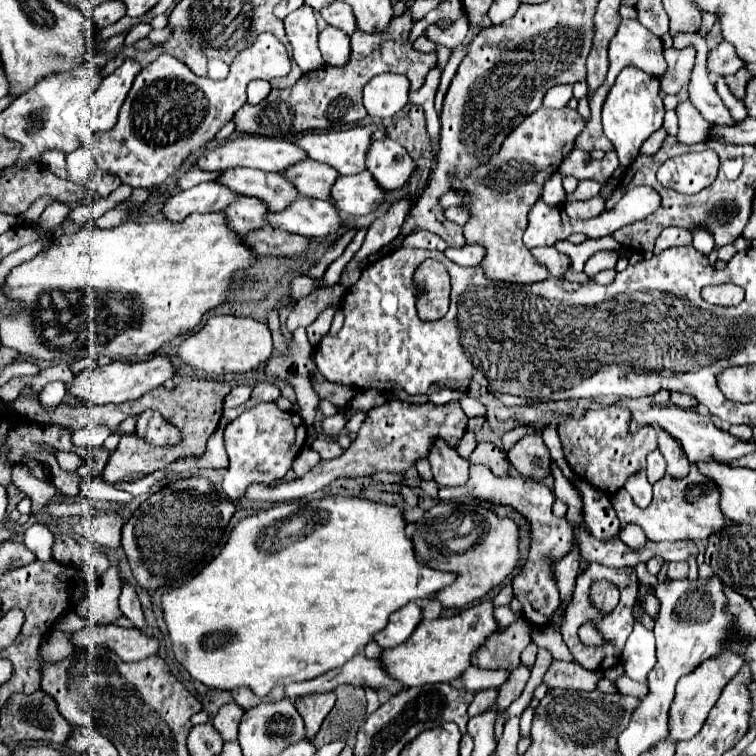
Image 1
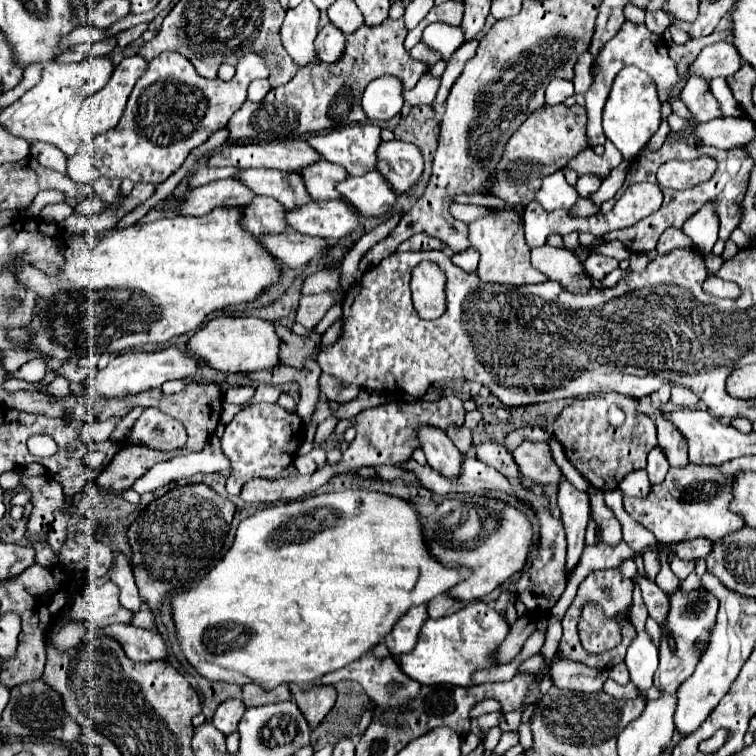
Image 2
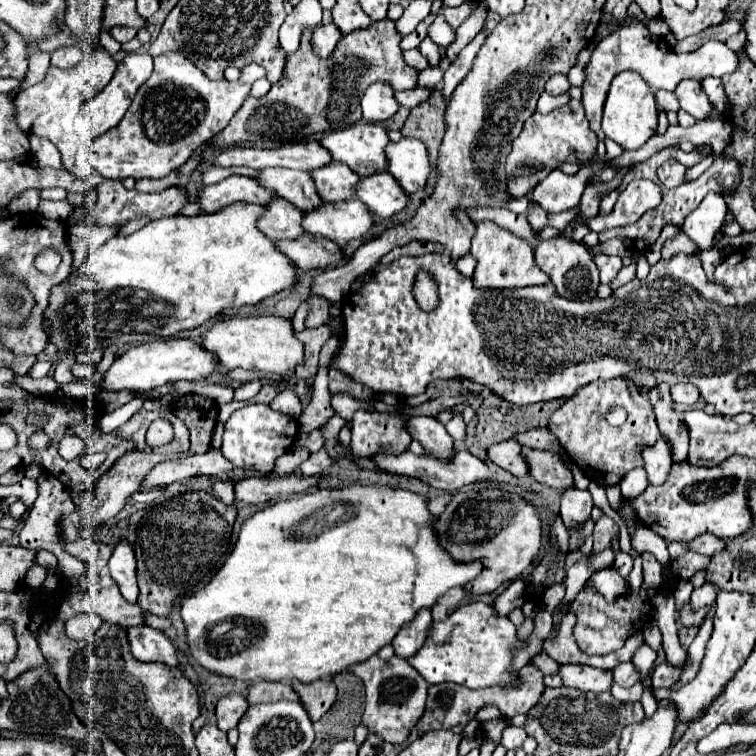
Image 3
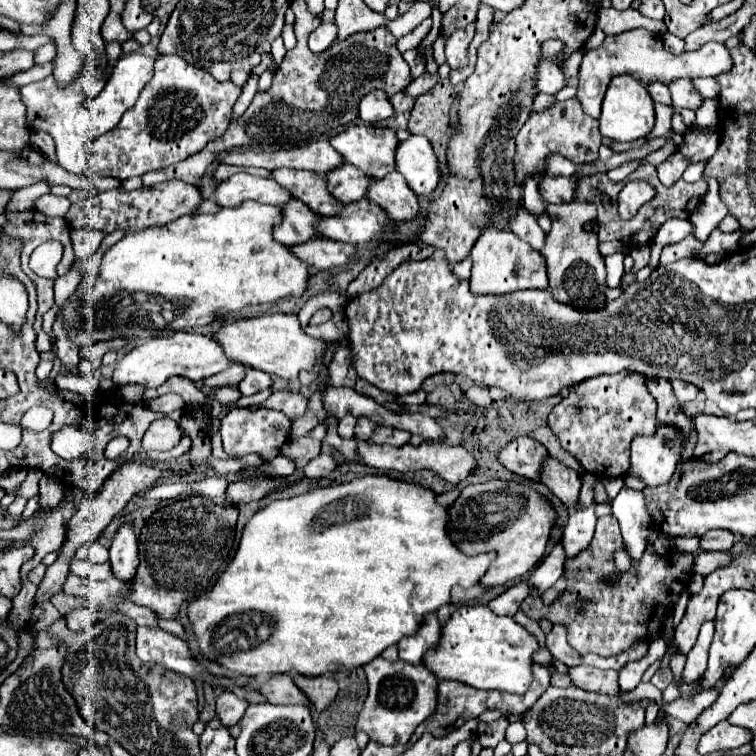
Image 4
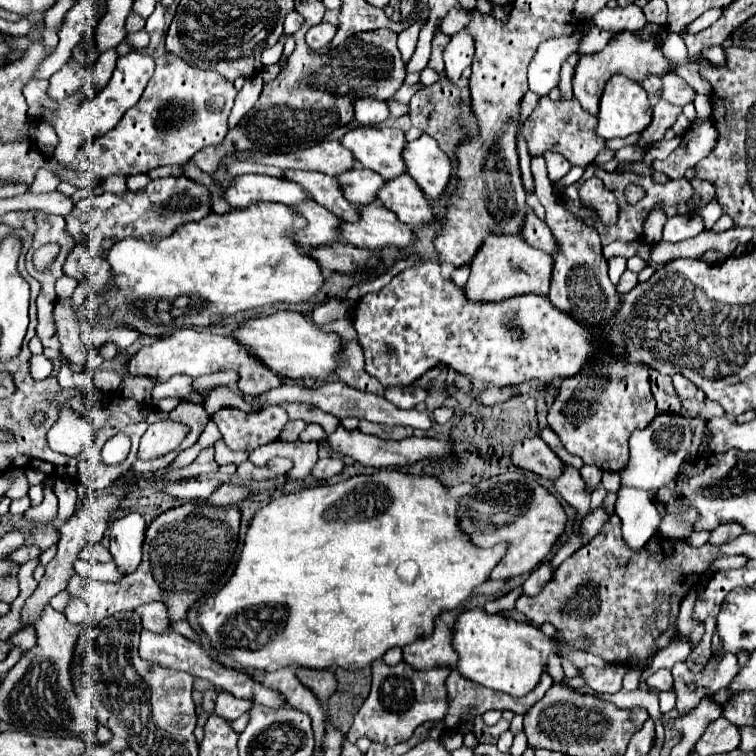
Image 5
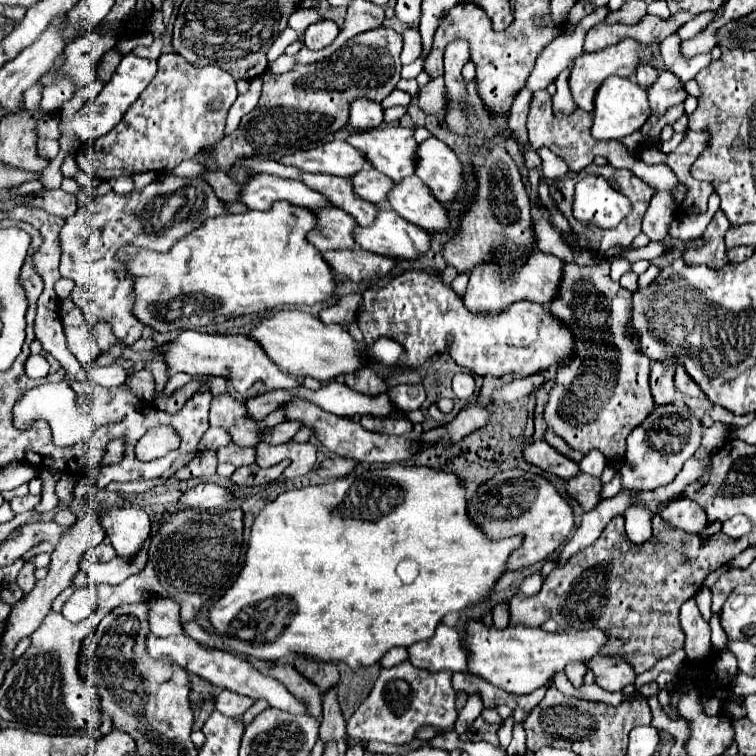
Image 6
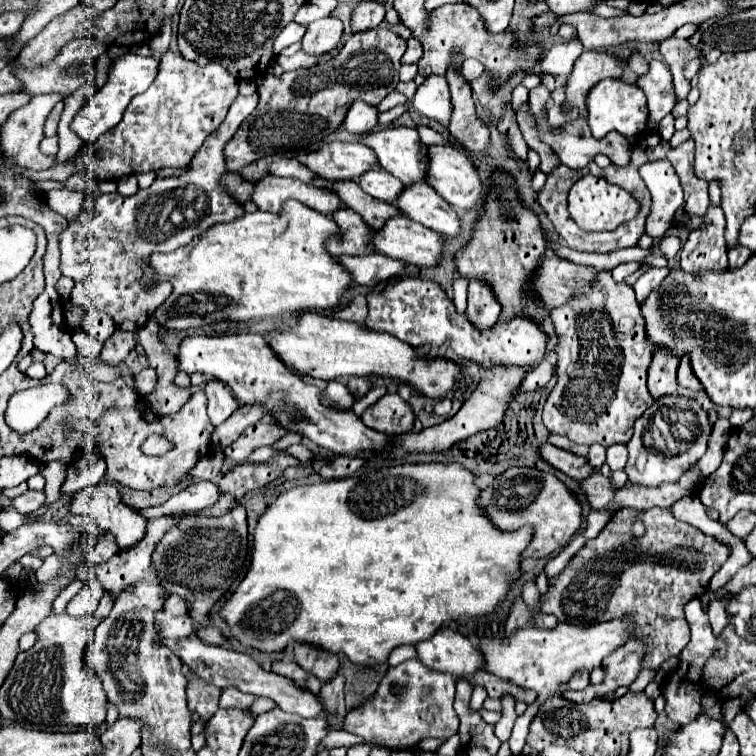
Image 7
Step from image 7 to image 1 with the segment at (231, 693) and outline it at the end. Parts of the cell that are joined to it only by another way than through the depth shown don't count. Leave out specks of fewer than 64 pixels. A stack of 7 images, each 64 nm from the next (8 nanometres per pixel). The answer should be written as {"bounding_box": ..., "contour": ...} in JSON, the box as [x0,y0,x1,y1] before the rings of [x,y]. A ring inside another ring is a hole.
{"bounding_box":[212,702,244,742],"contour":[[[228,702],[220,708],[220,712],[214,716],[212,724],[214,728],[220,732],[220,736],[228,742],[228,740],[234,740],[238,736],[238,724],[240,724],[240,718],[242,718],[244,710],[236,704],[236,702]]]}

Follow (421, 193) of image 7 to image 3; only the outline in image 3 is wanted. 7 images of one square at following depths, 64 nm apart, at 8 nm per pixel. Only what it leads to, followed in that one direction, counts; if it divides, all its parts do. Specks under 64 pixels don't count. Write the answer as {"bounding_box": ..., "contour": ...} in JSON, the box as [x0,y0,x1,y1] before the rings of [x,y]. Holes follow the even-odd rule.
{"bounding_box":[356,172,410,218],"contour":[[[390,172],[362,178],[356,188],[356,198],[360,198],[378,218],[392,218],[410,204],[410,196]]]}

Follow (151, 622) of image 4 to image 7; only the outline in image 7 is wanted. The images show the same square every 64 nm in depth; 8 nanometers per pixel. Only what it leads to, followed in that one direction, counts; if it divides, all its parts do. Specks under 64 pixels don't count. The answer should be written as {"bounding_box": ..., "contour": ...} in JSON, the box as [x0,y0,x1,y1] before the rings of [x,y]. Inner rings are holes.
{"bounding_box":[156,594,194,638],"contour":[[[172,594],[164,602],[164,612],[156,618],[160,626],[162,638],[190,638],[194,636],[194,620],[190,618],[190,610],[186,600]]]}

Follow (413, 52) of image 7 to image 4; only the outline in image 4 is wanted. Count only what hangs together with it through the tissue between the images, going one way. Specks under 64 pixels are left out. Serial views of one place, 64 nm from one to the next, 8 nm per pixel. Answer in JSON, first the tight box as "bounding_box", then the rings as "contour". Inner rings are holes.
{"bounding_box":[398,18,432,54],"contour":[[[426,18],[420,26],[416,26],[412,32],[408,32],[406,36],[402,36],[402,38],[398,40],[398,50],[400,50],[402,54],[404,54],[404,52],[408,52],[408,50],[414,50],[414,48],[420,44],[420,40],[428,34],[430,24],[432,24],[432,20],[430,20],[430,18]]]}

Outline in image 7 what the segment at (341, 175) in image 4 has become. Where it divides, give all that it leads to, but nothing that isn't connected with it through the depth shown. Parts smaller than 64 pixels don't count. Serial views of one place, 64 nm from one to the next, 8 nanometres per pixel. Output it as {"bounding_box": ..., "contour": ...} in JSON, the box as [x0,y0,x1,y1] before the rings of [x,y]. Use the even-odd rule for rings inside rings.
{"bounding_box":[358,170,404,202],"contour":[[[370,170],[364,176],[360,176],[358,184],[366,194],[382,202],[394,202],[404,190],[402,182],[396,180],[392,174],[388,174],[386,170]]]}

